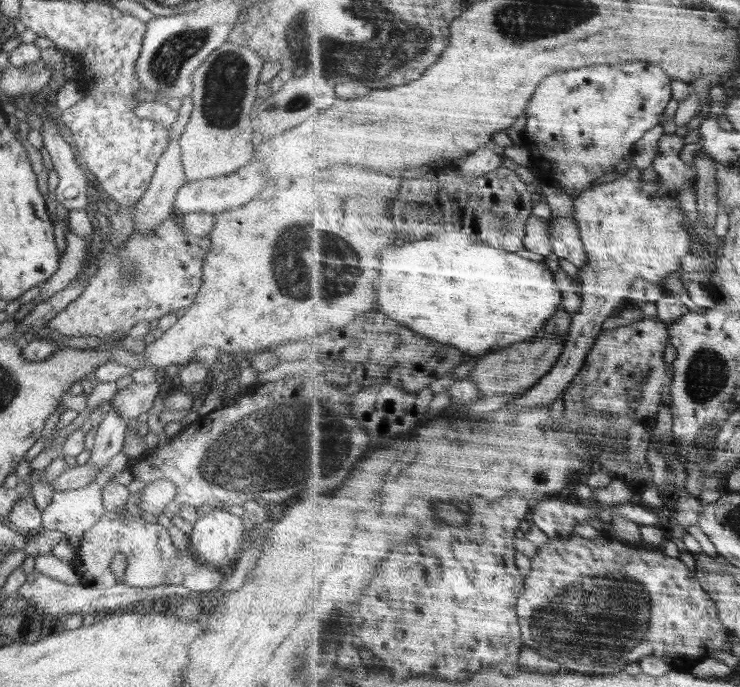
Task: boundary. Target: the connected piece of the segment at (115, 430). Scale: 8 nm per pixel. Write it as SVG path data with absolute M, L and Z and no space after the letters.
M112 406L99 424L94 447L91 449L90 459L87 461L96 472L101 473L108 466L108 462L122 451L126 428L127 423L120 418Z

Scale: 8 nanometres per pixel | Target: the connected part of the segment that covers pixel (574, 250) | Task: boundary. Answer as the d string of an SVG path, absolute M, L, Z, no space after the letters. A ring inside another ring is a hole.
M552 217L554 252L561 259L570 260L580 270L590 265L587 247L581 236L581 227L574 218Z

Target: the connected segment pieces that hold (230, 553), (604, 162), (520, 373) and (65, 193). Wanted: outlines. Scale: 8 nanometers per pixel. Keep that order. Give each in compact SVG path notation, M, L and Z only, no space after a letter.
M212 507L206 510L202 517L193 524L192 534L185 540L198 561L209 568L224 568L224 565L234 562L243 551L244 532L248 524L244 518L233 514L229 508Z
M632 61L615 65L592 66L592 68L584 67L560 71L548 77L547 80L544 80L543 84L540 84L540 88L536 91L536 98L533 98L534 102L530 102L530 108L528 108L526 112L527 127L524 130L524 144L528 145L530 152L532 152L532 158L534 158L533 166L540 168L540 170L544 172L544 162L546 162L546 172L550 172L555 178L555 184L563 186L568 195L572 198L576 198L582 195L584 191L588 191L592 188L593 180L602 178L604 174L616 172L616 164L632 159L636 143L642 140L648 131L660 125L673 96L674 86L671 74L668 74L667 70L664 70L664 67L650 61Z
M544 333L542 340L538 342L522 342L518 346L511 345L508 349L483 355L468 378L480 386L484 397L522 394L538 385L552 369L556 368L556 363L560 361L565 349L566 343L562 339Z
M46 112L40 116L43 120L43 146L48 150L53 163L53 170L59 175L56 187L56 202L64 205L68 211L85 210L88 206L87 184L91 181L88 172L76 160L72 148L62 138L56 124Z

